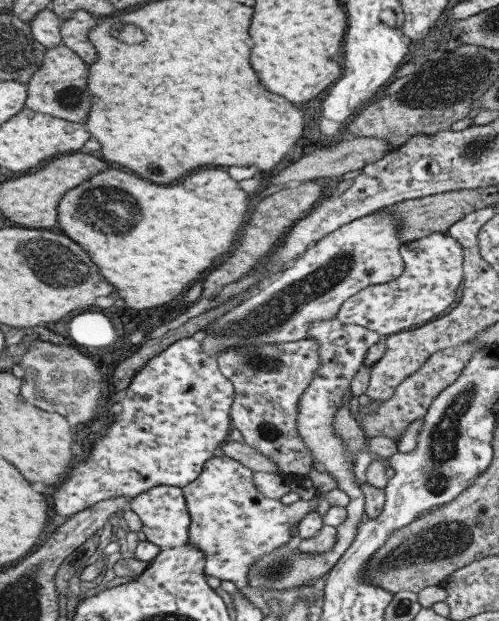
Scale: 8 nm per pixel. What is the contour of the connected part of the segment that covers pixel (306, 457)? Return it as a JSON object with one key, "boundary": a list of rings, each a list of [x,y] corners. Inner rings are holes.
{"boundary":[[[305,339],[230,347],[217,356],[217,363],[235,388],[230,411],[232,428],[240,430],[248,446],[271,458],[286,475],[306,477],[314,468],[313,454],[298,432],[298,403],[321,365],[318,342]]]}

